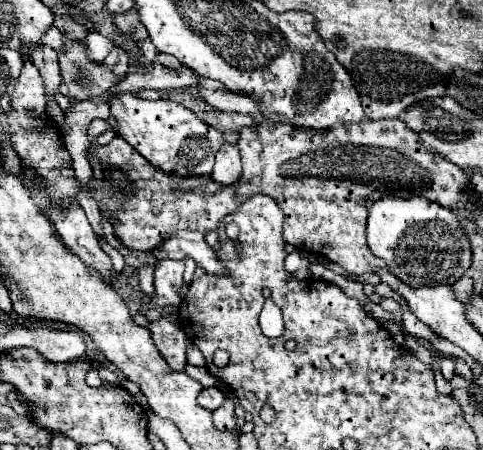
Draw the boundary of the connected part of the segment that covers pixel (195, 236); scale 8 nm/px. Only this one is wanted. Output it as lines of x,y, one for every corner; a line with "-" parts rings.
180,231
160,243
158,249
152,251
156,259
184,259
192,257
200,267
208,273
222,273
226,271
224,265
216,259
214,249
206,243
204,235
198,231

